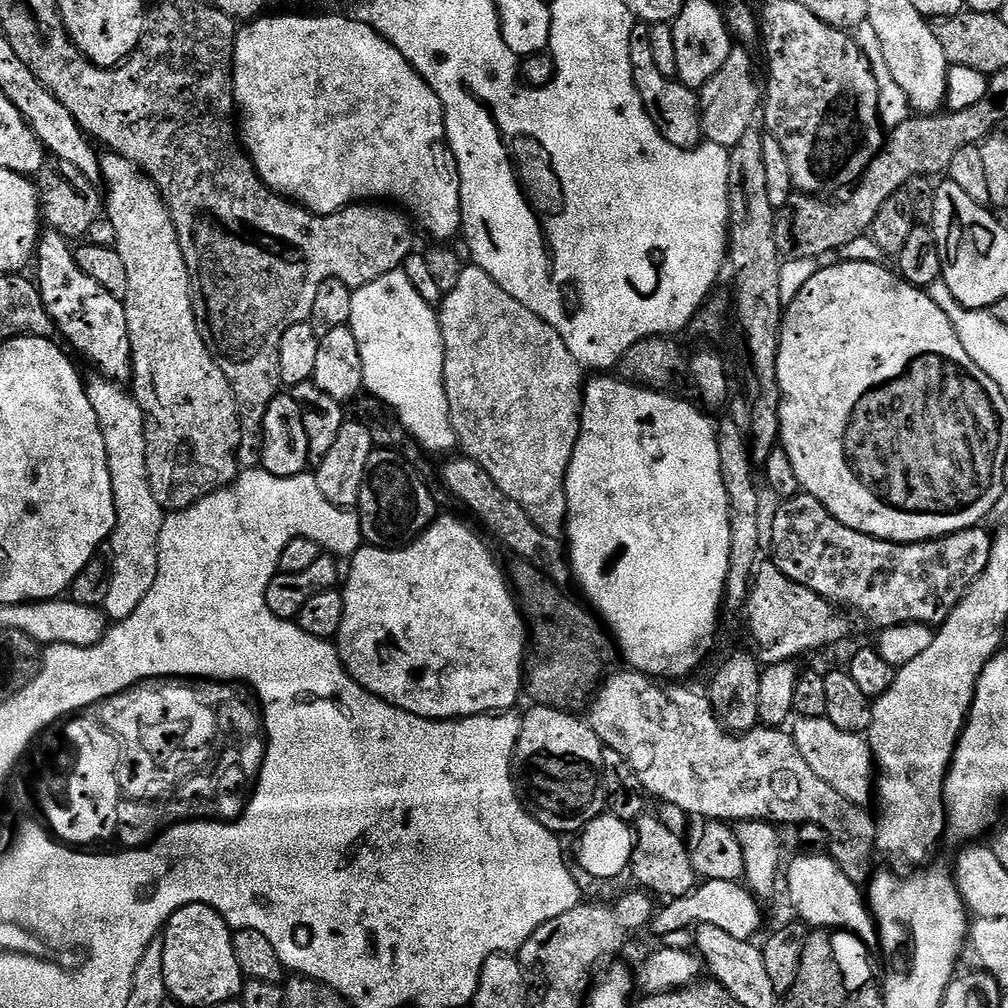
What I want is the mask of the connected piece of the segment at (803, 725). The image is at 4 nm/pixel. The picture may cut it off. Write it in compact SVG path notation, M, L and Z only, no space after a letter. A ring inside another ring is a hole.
M800 718L796 722L796 729L791 729L790 732L792 741L798 746L802 758L806 758L814 774L818 774L818 778L838 790L843 799L857 806L867 805L870 781L874 776L874 763L865 737L836 729L827 718Z

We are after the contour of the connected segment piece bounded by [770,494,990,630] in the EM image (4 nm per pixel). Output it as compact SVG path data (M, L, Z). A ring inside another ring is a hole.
M807 494L797 495L781 503L774 518L771 559L776 568L786 578L809 588L823 600L831 600L841 609L853 608L861 612L876 630L893 628L899 624L927 624L939 621L940 603L953 588L956 594L963 593L984 568L988 558L990 536L977 526L956 532L952 536L942 536L938 540L924 540L920 544L896 544L893 540L876 540L861 532L839 524L836 519Z

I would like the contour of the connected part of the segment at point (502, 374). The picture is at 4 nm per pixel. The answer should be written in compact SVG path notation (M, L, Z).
M464 266L460 269L460 277L452 292L443 297L444 305L438 308L441 338L444 343L445 366L444 366L444 393L448 399L448 422L451 435L456 435L460 443L459 450L465 457L479 464L496 483L496 488L502 490L502 494L516 504L524 508L535 510L544 508L555 496L561 495L564 487L564 475L568 472L568 462L572 457L572 451L576 440L580 437L580 410L582 407L582 369L575 358L566 350L562 338L544 320L539 320L530 310L526 310L515 300L506 294L496 283L488 277L480 268Z

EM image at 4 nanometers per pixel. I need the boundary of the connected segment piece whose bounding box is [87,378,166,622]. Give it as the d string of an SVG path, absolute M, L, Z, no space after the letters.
M96 378L93 384L87 385L90 406L94 406L100 433L104 436L107 470L115 502L115 526L108 539L108 546L112 548L112 577L108 580L102 603L103 615L107 619L109 616L112 622L130 618L130 614L138 610L138 602L146 598L150 586L154 586L158 570L156 547L166 515L165 509L154 498L148 481L144 411L137 404L135 395L124 393L120 386L107 378Z

